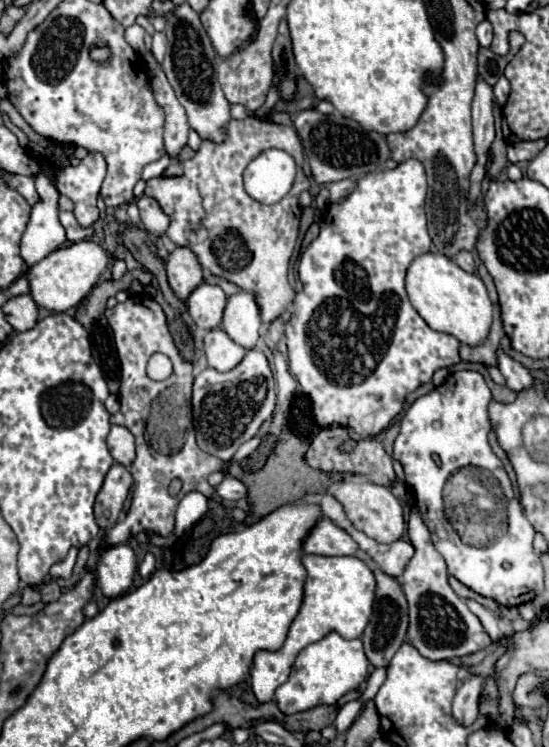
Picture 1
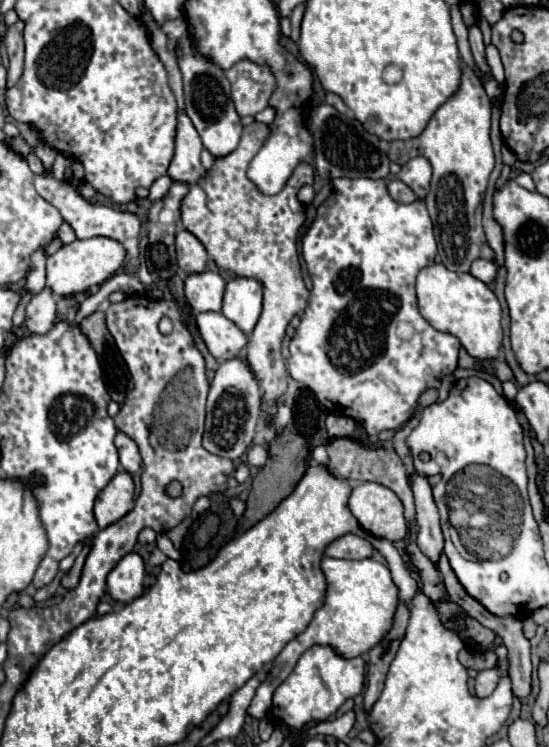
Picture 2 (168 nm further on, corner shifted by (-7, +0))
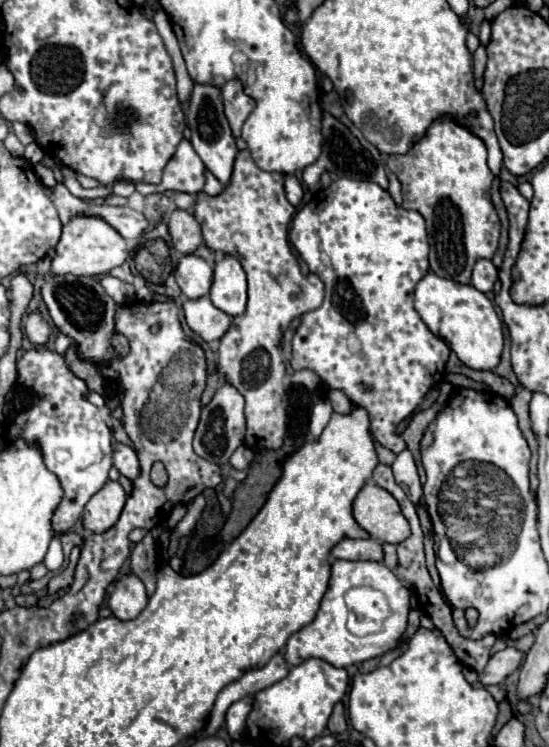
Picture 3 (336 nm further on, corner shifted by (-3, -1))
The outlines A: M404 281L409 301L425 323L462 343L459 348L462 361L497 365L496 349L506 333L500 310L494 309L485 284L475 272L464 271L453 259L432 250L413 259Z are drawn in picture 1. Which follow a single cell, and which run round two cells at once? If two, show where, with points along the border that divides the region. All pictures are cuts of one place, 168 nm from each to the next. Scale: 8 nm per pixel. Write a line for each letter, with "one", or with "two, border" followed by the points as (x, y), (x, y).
A: two, border (494, 309), (490, 327), (484, 340), (476, 345), (462, 344)

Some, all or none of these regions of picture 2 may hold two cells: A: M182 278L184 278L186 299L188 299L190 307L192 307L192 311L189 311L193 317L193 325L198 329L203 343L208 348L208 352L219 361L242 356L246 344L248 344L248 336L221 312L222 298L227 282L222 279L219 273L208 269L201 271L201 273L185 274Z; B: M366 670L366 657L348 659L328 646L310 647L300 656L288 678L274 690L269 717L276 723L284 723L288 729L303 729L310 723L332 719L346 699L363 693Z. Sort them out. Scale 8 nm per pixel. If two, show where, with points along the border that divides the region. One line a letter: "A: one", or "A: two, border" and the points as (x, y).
A: two, border (220, 312), (216, 310), (203, 310), (194, 317)
B: one

